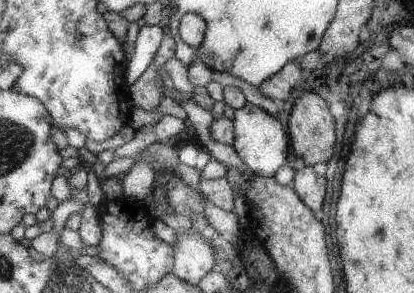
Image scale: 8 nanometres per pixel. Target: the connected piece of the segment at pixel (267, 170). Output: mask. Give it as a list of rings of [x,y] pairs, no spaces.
[[[248,103],[242,110],[235,111],[233,121],[235,141],[232,147],[254,175],[270,179],[275,177],[283,166],[287,166],[292,146],[288,139],[289,131],[284,129],[278,118]]]

